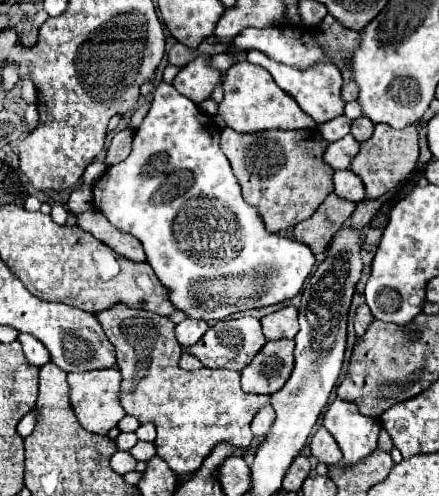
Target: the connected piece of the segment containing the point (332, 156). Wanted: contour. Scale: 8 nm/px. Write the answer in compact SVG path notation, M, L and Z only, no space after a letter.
M348 134L336 142L332 142L324 152L324 162L334 170L344 170L350 166L352 158L358 154L360 144Z

